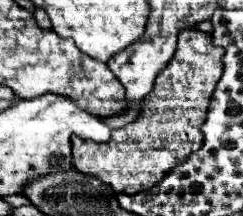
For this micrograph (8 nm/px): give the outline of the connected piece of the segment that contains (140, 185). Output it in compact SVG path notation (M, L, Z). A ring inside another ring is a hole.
M195 28L183 30L173 58L157 76L149 96L141 102L139 118L115 130L113 140L103 144L73 136L73 166L83 174L101 178L115 194L137 194L151 188L177 160L185 160L189 152L201 146L199 126L205 120L211 92L223 72L221 56L223 52L209 44L209 34Z

